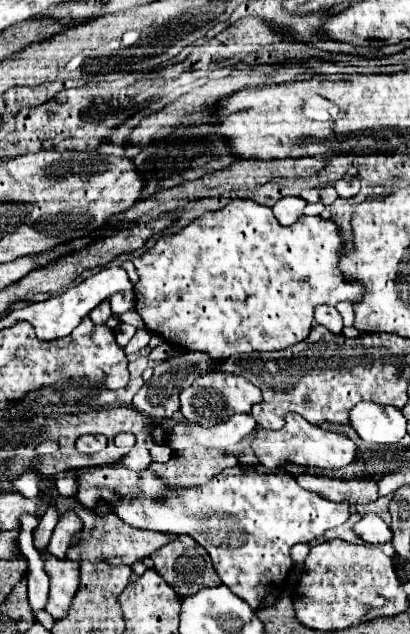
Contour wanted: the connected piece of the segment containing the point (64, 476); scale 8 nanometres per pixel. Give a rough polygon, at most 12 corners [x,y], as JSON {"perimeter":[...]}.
{"perimeter":[[74,470],[62,472],[56,478],[56,488],[60,496],[76,498],[76,474]]}

